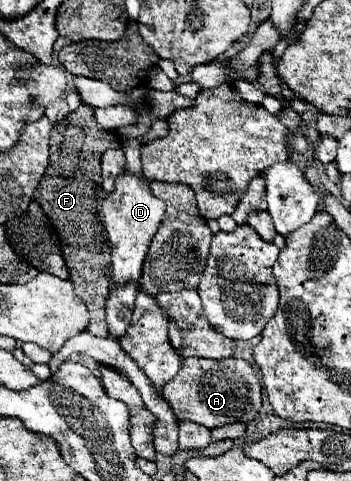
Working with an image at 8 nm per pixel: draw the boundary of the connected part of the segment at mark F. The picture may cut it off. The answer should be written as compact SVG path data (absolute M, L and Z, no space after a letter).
M81 105L77 111L65 115L59 123L55 123L49 139L51 159L41 183L33 195L33 199L43 207L45 215L55 225L65 263L71 273L71 281L75 285L77 295L85 301L91 323L87 327L89 333L97 337L107 337L107 321L105 321L105 301L109 297L109 239L105 235L105 227L101 223L101 201L105 199L105 191L101 187L101 155L107 149L121 147L115 133L105 131L93 117L93 107Z

